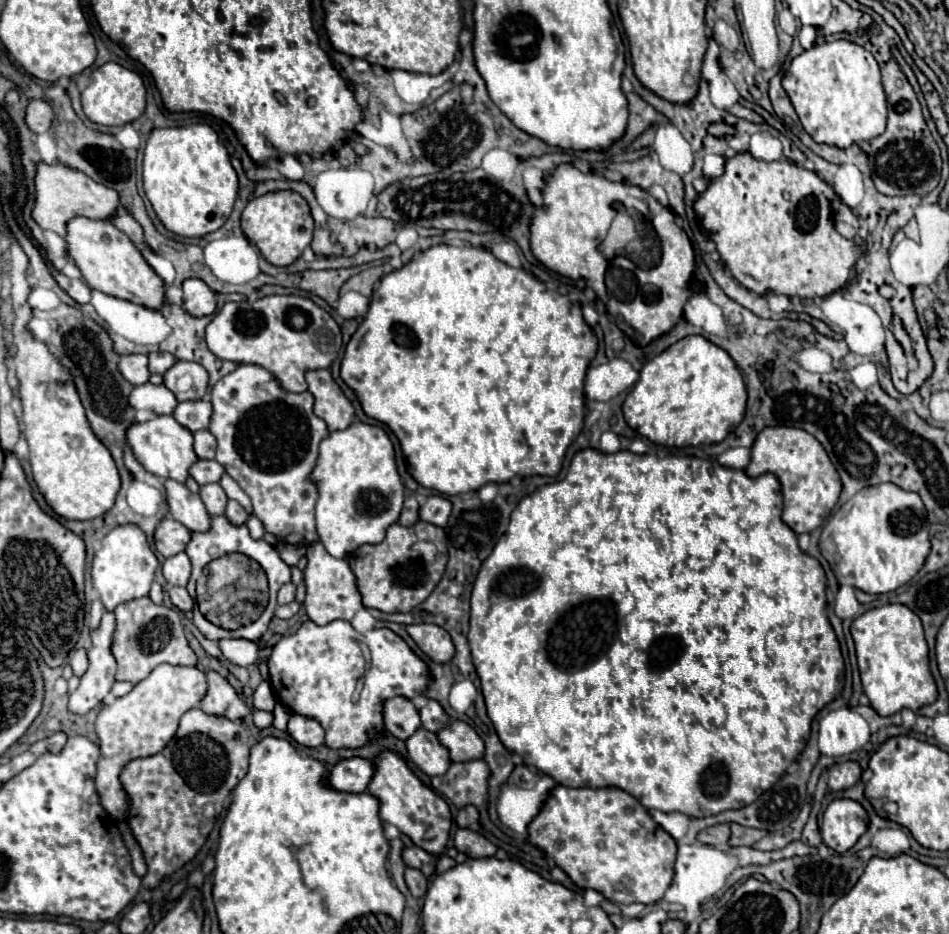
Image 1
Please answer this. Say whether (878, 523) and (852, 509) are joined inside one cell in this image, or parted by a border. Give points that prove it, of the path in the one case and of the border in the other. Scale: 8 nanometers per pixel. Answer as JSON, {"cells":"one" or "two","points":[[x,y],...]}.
{"cells":"one","points":[[864,521]]}

